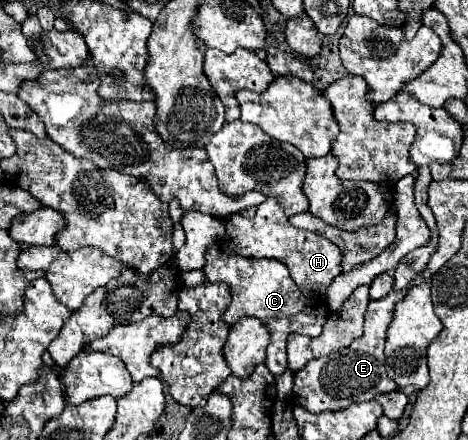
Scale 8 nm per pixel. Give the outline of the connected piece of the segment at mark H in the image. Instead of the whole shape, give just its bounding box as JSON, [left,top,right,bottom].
[224,198,342,302]

